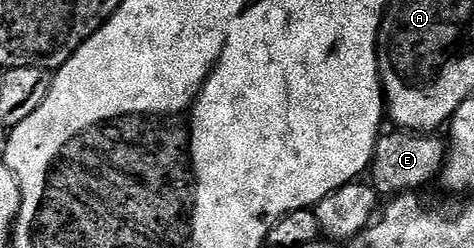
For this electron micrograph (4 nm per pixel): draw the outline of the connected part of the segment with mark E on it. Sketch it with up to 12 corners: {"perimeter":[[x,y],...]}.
{"perimeter":[[431,132],[380,133],[369,182],[383,196],[438,179],[448,143]]}

